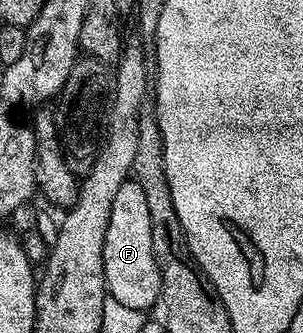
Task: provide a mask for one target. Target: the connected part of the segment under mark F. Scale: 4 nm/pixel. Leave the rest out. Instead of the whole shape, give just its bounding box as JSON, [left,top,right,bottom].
[103,181,163,313]

